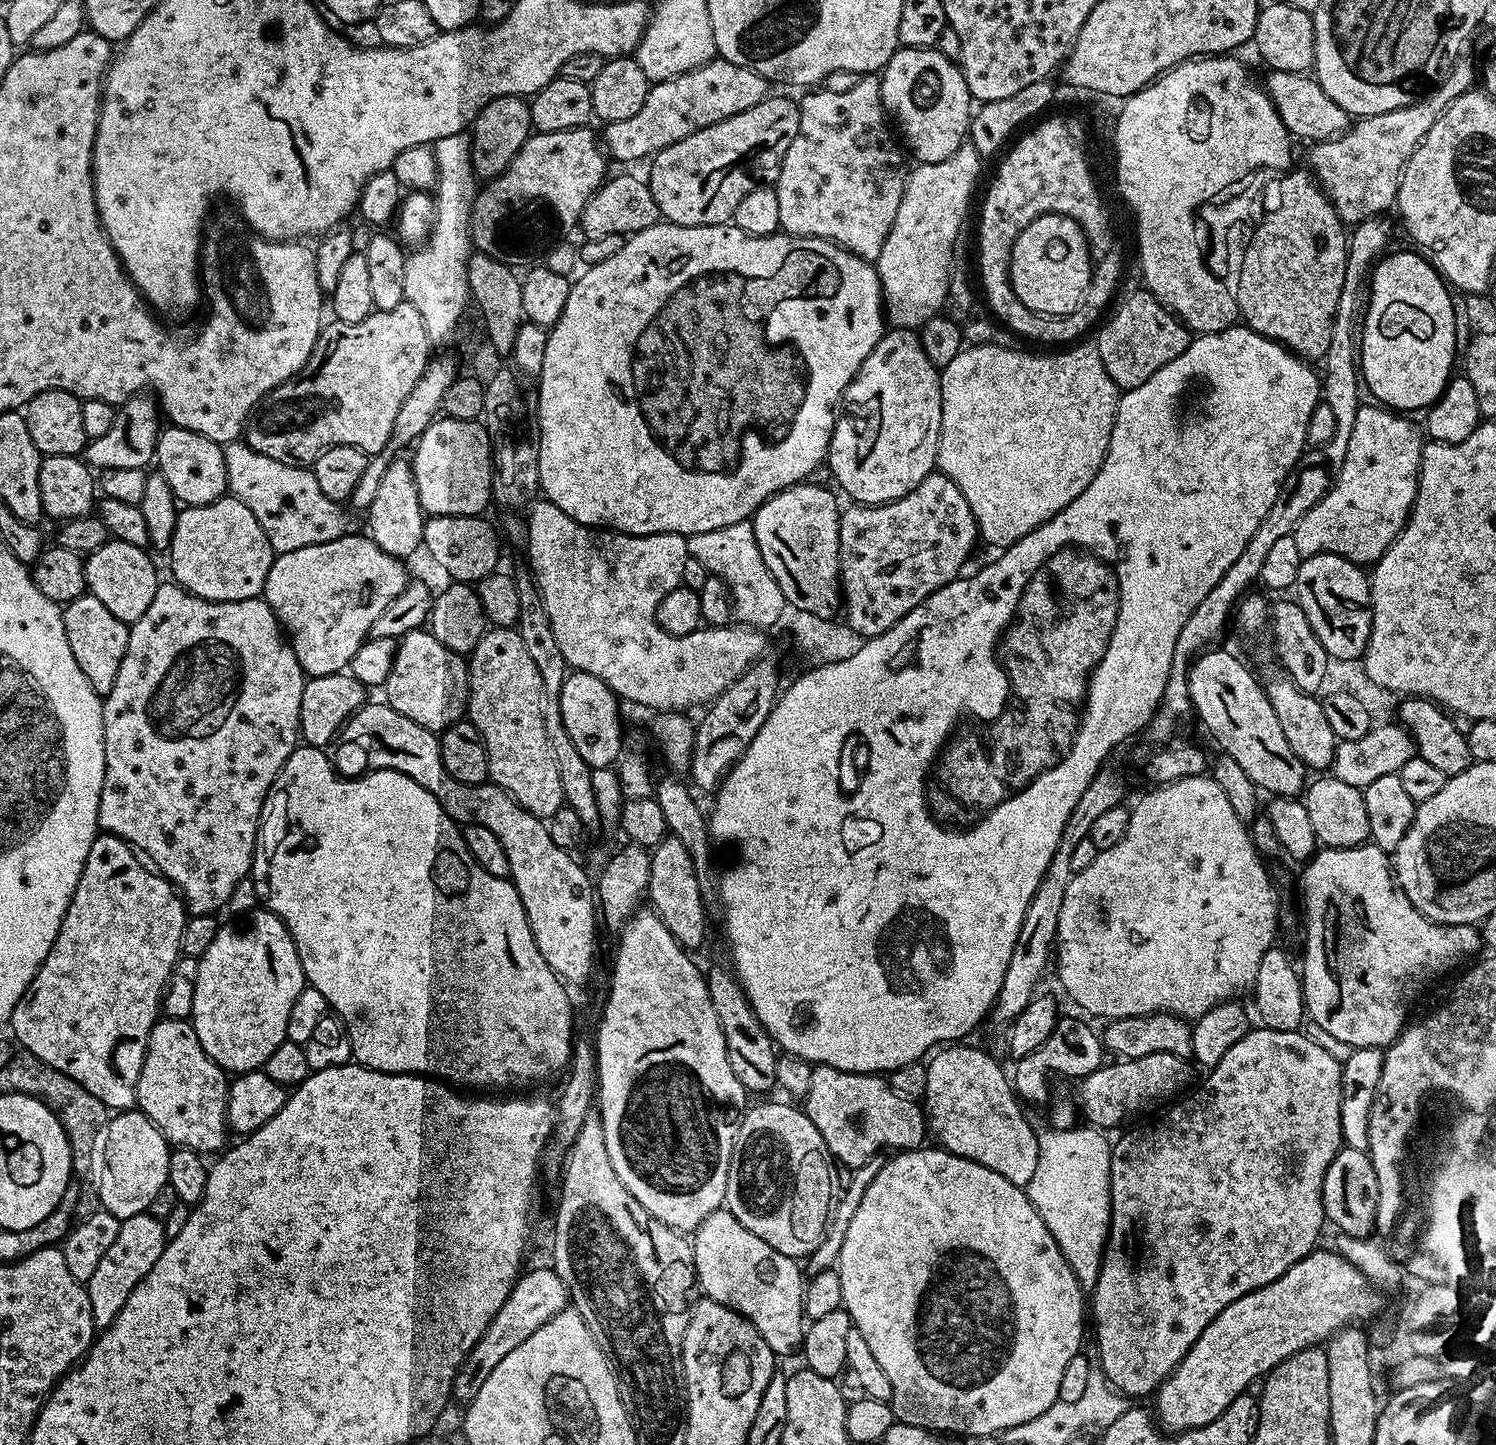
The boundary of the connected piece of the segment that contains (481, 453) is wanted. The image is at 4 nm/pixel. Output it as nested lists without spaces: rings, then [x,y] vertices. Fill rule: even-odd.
[[[441,415],[432,421],[432,424],[426,426],[425,432],[422,433],[418,440],[414,444],[416,453],[410,456],[410,463],[412,465],[412,473],[416,479],[416,485],[418,486],[418,502],[424,507],[425,513],[429,517],[431,516],[479,516],[484,512],[483,508],[489,506],[492,500],[491,490],[491,467],[486,466],[486,429],[483,423],[474,420],[455,420],[449,416]]]

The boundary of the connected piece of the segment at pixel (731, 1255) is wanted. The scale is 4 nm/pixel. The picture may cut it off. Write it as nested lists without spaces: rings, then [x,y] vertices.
[[[726,1208],[712,1211],[696,1228],[692,1236],[692,1252],[695,1258],[696,1281],[705,1297],[726,1305],[744,1316],[763,1336],[763,1340],[778,1358],[784,1358],[801,1349],[806,1320],[803,1315],[804,1274],[799,1261],[792,1256],[774,1250],[756,1234],[744,1226]]]

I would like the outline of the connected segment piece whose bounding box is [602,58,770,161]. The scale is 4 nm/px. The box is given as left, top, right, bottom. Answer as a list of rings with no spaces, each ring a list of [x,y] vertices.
[[[719,58],[712,59],[701,68],[692,69],[689,72],[678,74],[668,81],[653,83],[646,94],[646,102],[638,109],[634,118],[622,118],[622,122],[607,122],[603,125],[602,148],[613,160],[644,160],[656,155],[666,146],[674,142],[682,142],[690,134],[698,130],[706,130],[706,126],[714,126],[734,114],[742,114],[742,110],[750,110],[750,106],[758,106],[764,97],[769,95],[770,82],[762,74],[750,70],[746,66],[738,66],[729,60]]]

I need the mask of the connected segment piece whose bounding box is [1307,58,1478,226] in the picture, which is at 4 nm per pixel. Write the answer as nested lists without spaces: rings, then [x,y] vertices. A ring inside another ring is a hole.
[[[1465,58],[1457,59],[1447,76],[1435,85],[1423,98],[1409,108],[1390,110],[1386,114],[1357,119],[1348,131],[1333,140],[1313,143],[1308,152],[1307,167],[1316,177],[1316,183],[1330,198],[1334,210],[1345,225],[1355,226],[1363,220],[1379,217],[1380,212],[1391,209],[1396,202],[1400,175],[1406,162],[1414,154],[1420,141],[1426,138],[1430,126],[1455,100],[1473,87],[1472,79],[1478,72]]]

